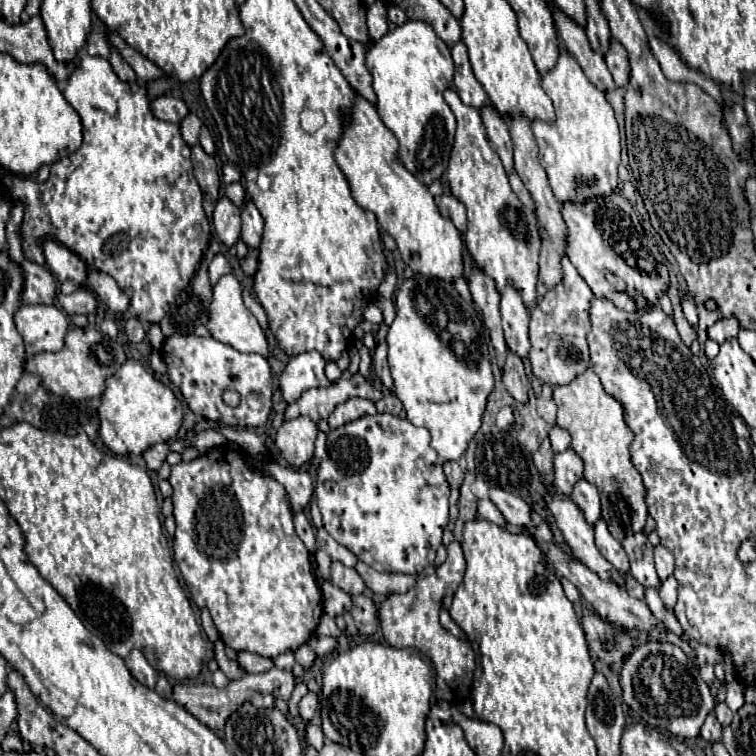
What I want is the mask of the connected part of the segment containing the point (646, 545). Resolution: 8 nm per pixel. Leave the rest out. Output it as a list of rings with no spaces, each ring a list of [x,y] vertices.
[[[637,532],[631,534],[627,538],[623,538],[623,548],[629,556],[631,562],[631,574],[643,584],[643,586],[653,586],[659,588],[659,578],[655,572],[655,564],[653,564],[653,546],[647,540],[645,532]]]

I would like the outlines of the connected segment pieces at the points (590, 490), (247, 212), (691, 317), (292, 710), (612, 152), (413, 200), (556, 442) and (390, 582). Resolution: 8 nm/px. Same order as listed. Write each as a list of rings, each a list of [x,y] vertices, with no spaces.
[[[579,480],[573,488],[573,494],[571,494],[573,502],[581,508],[585,520],[593,526],[599,518],[601,518],[601,504],[599,504],[599,490],[589,484],[587,480]]]
[[[247,200],[247,204],[243,206],[241,220],[243,220],[241,240],[247,244],[247,248],[257,250],[261,236],[263,236],[263,218],[251,200]]]
[[[689,296],[683,298],[683,314],[685,314],[685,318],[691,326],[697,326],[697,308],[695,308],[695,302]]]
[[[299,682],[299,684],[295,686],[295,690],[293,690],[289,702],[287,702],[287,706],[289,706],[289,714],[295,718],[295,722],[297,722],[297,726],[299,726],[301,730],[305,730],[305,722],[303,722],[301,716],[297,714],[297,704],[299,704],[299,700],[301,700],[305,694],[307,694],[307,686],[305,686],[303,682]]]
[[[561,50],[557,64],[541,76],[543,90],[555,106],[553,122],[531,122],[539,146],[539,162],[545,168],[557,200],[583,202],[591,196],[607,196],[617,186],[617,166],[621,160],[621,138],[613,108],[583,74],[581,66]]]
[[[357,96],[351,116],[347,116],[345,134],[335,150],[337,164],[345,174],[351,194],[359,206],[375,212],[379,228],[391,234],[397,242],[403,262],[415,272],[429,278],[455,282],[463,278],[465,246],[459,230],[443,216],[423,182],[419,182],[397,158],[399,142],[383,126],[375,106]]]
[[[559,426],[551,428],[549,438],[551,438],[551,448],[553,448],[555,452],[563,452],[563,450],[567,450],[567,448],[571,446],[571,436],[567,434],[567,430],[563,430],[563,428],[559,428]]]
[[[365,562],[357,564],[357,572],[365,580],[365,584],[371,592],[383,594],[383,596],[389,596],[395,592],[407,592],[411,586],[415,586],[415,576],[377,572],[371,566],[367,566]]]

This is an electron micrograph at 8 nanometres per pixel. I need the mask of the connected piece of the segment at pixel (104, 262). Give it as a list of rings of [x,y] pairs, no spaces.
[[[85,52],[79,54],[63,96],[83,120],[81,148],[75,156],[71,154],[55,162],[47,182],[13,180],[11,184],[11,176],[5,176],[3,180],[7,194],[17,198],[25,208],[25,216],[19,226],[25,258],[44,265],[41,240],[53,238],[85,260],[89,270],[113,276],[119,288],[131,298],[131,316],[141,322],[157,324],[181,290],[191,282],[211,238],[211,224],[203,210],[203,194],[193,174],[191,148],[183,142],[177,124],[163,122],[151,114],[153,98],[147,94],[147,88],[121,80],[113,72],[109,60],[101,56],[89,56]]]

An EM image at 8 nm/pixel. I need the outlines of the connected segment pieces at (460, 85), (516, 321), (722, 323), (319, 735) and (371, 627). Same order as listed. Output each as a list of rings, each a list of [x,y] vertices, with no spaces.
[[[463,42],[455,44],[451,48],[451,54],[453,54],[453,62],[455,62],[455,88],[457,88],[457,94],[461,96],[463,104],[477,108],[477,110],[491,106],[487,92],[483,90],[483,86],[479,84],[479,80],[473,74],[465,44]]]
[[[507,284],[501,292],[501,320],[503,320],[503,332],[507,346],[521,358],[529,352],[529,312],[521,300],[521,294],[515,290],[515,286]]]
[[[735,318],[719,320],[709,328],[709,338],[715,340],[717,344],[723,344],[727,338],[735,338],[739,332],[739,322]]]
[[[309,724],[309,726],[307,726],[307,740],[309,740],[309,744],[311,744],[315,750],[323,748],[323,732],[321,732],[321,728]]]
[[[357,594],[357,596],[351,596],[351,600],[353,600],[351,614],[359,628],[359,634],[363,636],[375,634],[379,628],[379,618],[377,618],[377,606],[373,598],[367,594]]]

